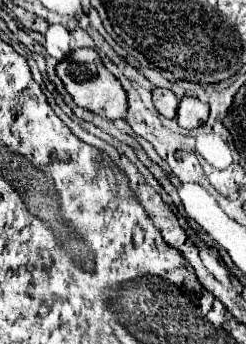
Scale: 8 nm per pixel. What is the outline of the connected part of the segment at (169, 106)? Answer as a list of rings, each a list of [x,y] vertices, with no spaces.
[[[154,88],[154,106],[158,110],[158,114],[162,114],[164,118],[174,118],[176,110],[178,110],[178,98],[164,88]]]

